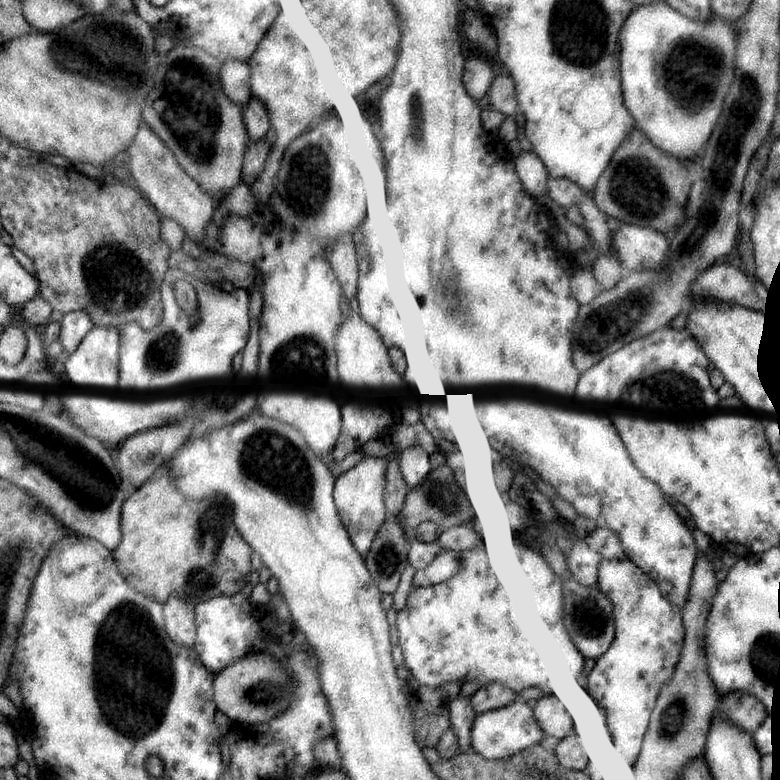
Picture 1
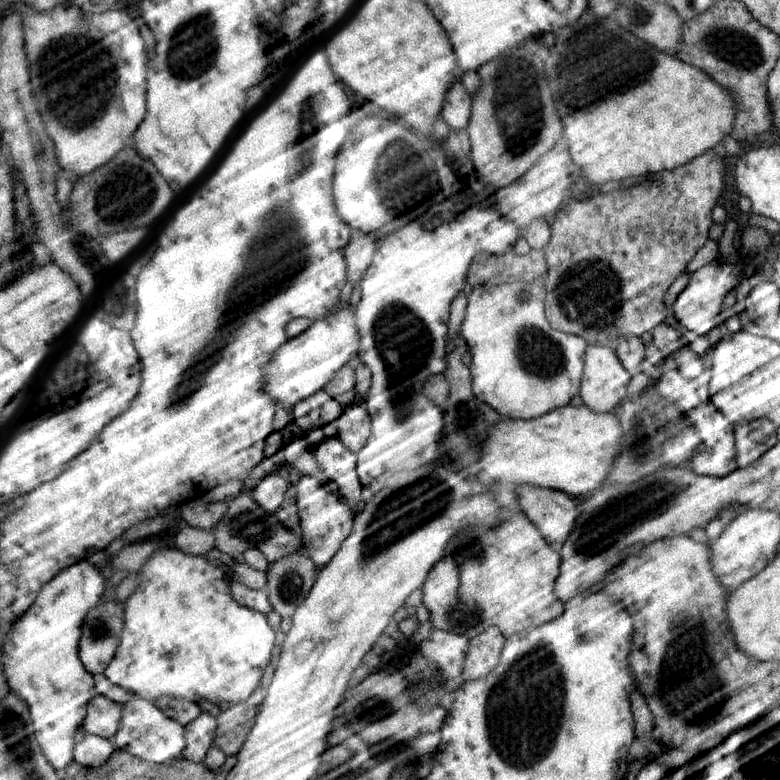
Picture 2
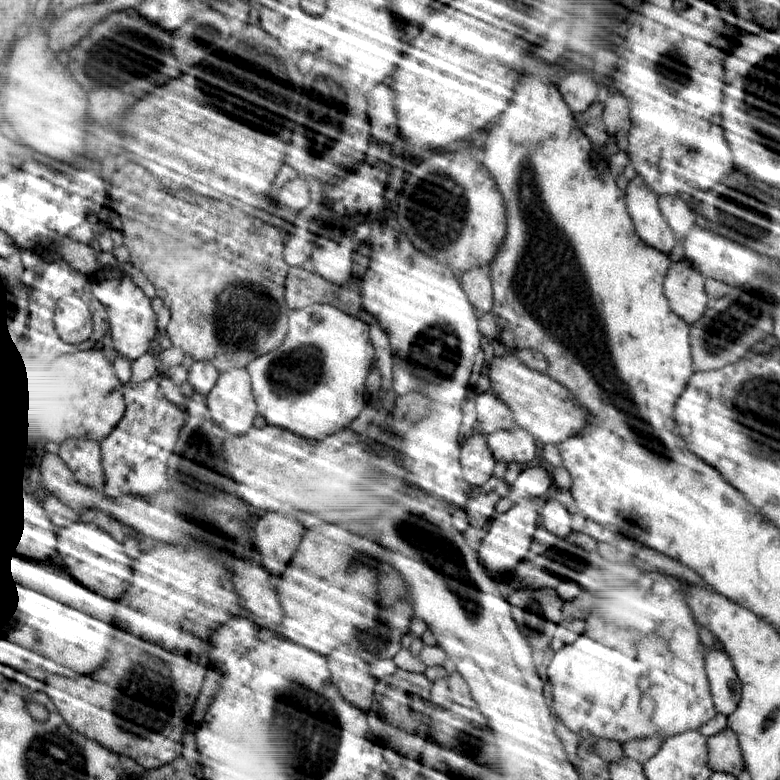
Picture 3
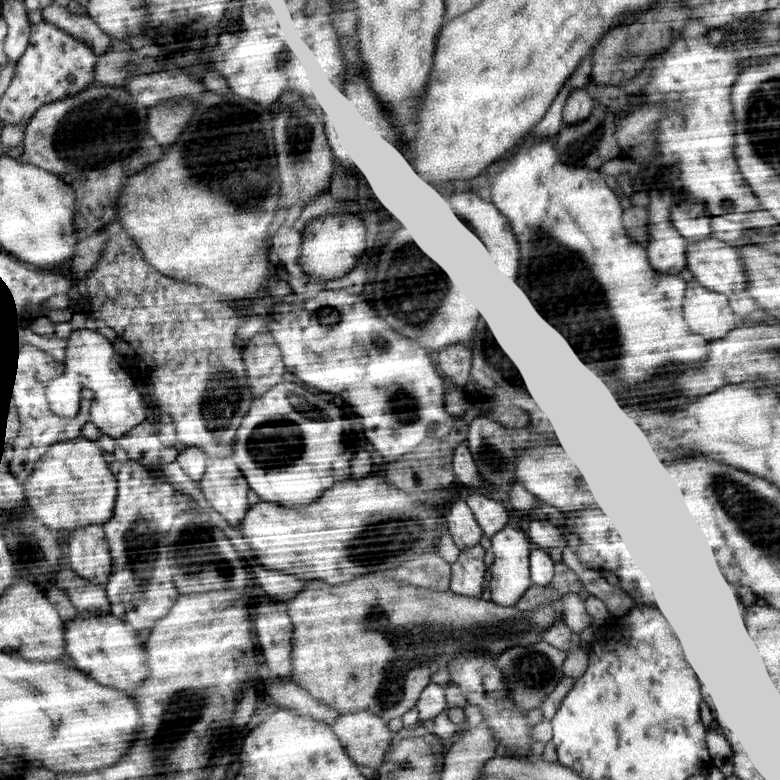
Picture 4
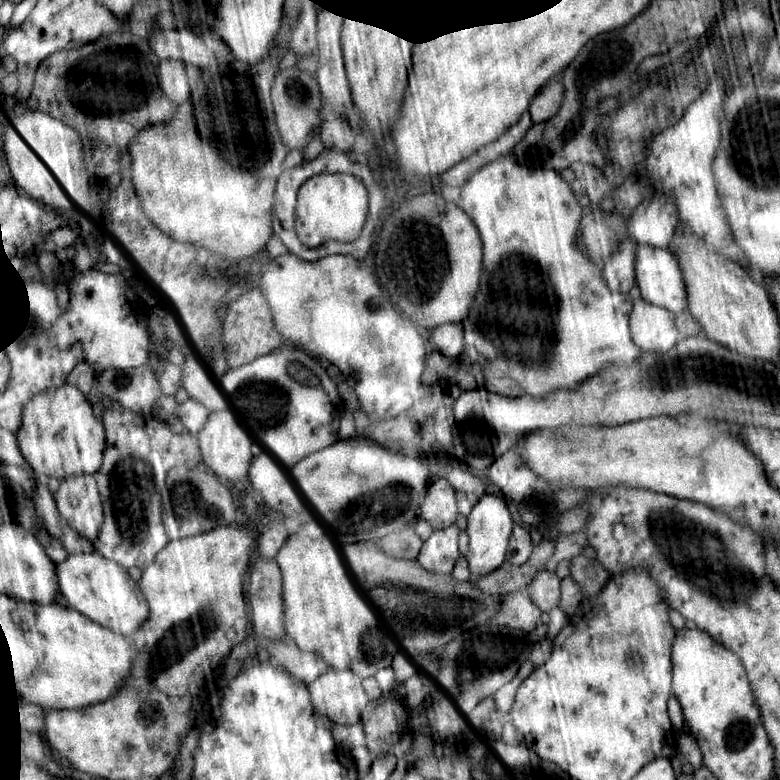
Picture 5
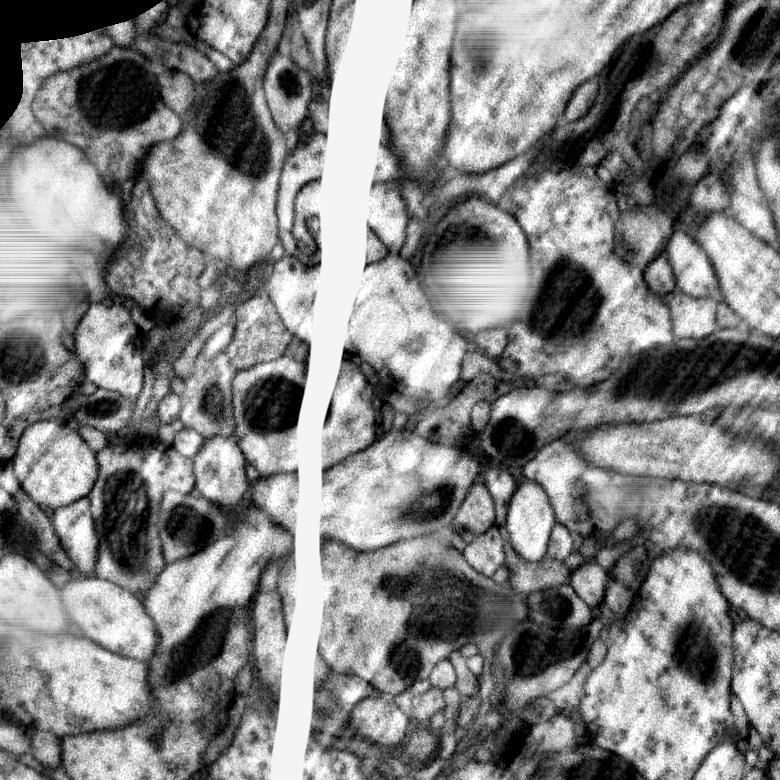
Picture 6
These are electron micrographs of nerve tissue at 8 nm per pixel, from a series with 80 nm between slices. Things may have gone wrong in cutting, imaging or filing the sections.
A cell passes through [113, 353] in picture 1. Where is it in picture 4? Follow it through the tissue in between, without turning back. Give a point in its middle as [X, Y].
[225, 487]

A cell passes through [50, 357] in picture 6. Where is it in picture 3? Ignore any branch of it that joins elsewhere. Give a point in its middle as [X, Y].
[45, 345]

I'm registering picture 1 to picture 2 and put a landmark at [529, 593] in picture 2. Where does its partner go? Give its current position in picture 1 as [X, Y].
[150, 551]

